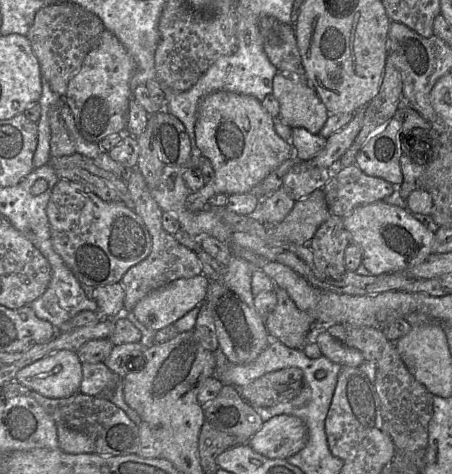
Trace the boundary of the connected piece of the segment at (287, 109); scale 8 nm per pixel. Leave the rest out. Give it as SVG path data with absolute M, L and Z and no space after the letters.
M278 72L273 78L272 95L279 102L281 121L319 135L330 114L307 81Z

